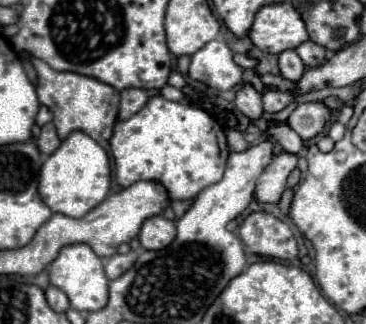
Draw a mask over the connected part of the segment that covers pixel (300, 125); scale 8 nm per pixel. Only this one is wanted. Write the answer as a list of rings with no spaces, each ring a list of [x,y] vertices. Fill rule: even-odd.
[[[321,101],[297,105],[297,109],[287,119],[287,123],[299,133],[301,139],[315,137],[319,131],[323,131],[327,121],[329,121],[329,109]]]

